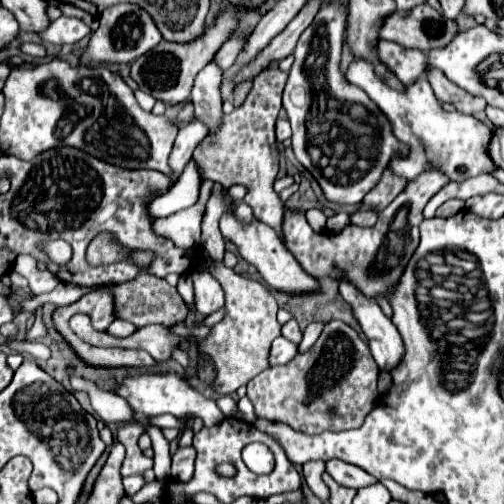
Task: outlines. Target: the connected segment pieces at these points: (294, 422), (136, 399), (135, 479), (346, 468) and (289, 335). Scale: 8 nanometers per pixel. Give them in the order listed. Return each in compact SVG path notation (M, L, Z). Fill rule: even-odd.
M334 319L324 325L322 335L308 353L296 355L286 365L270 367L252 379L248 397L252 399L256 417L282 421L306 435L320 435L324 431L338 433L360 427L376 407L380 397L376 389L378 375L380 367L368 349L368 341L344 321ZM330 407L336 407L336 413L328 413Z
M158 373L158 375L140 375L140 377L130 377L124 381L122 387L116 389L118 395L122 395L130 407L136 413L136 421L140 423L148 423L146 419L152 415L162 415L162 413L170 413L174 417L188 417L188 415L198 415L204 421L204 427L216 425L220 421L224 421L222 411L218 409L216 401L202 397L198 391L194 391L186 381L182 381L178 375L174 373Z
M132 475L132 477L124 477L124 491L128 497L132 497L134 493L138 493L144 485L144 477L142 475Z
M340 459L328 461L326 471L330 473L330 477L336 483L340 483L344 487L352 487L352 489L360 489L360 487L376 483L376 477L366 473L362 467L356 467L352 463L346 463L346 461L340 461Z
M290 319L288 323L284 323L284 325L282 325L282 335L284 335L286 339L294 341L294 343L300 343L300 339L302 339L302 331L298 329L296 319Z

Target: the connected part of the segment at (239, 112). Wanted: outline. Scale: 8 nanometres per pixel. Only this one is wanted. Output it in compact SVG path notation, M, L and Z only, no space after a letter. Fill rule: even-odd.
M280 69L262 71L254 79L254 87L248 99L242 103L242 107L234 109L230 115L224 115L216 133L206 135L194 149L194 159L200 165L202 177L218 181L224 187L236 183L244 185L248 189L243 199L244 203L248 203L254 209L258 221L272 225L280 237L284 203L278 199L278 193L272 187L278 175L278 147L274 145L274 123L282 109L282 91L286 81L288 73Z

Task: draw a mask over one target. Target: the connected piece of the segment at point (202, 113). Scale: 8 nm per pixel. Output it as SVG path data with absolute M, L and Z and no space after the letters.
M210 61L198 75L192 87L192 103L198 117L204 117L204 121L210 121L210 131L216 129L222 117L222 101L220 101L220 67Z

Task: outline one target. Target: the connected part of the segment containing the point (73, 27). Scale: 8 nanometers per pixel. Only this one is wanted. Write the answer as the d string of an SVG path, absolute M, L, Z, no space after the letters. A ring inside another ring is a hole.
M60 17L56 21L52 21L46 29L42 29L38 33L42 43L52 43L52 45L74 45L80 39L84 39L90 33L90 27L86 23L82 23L80 19L72 19L72 17Z

